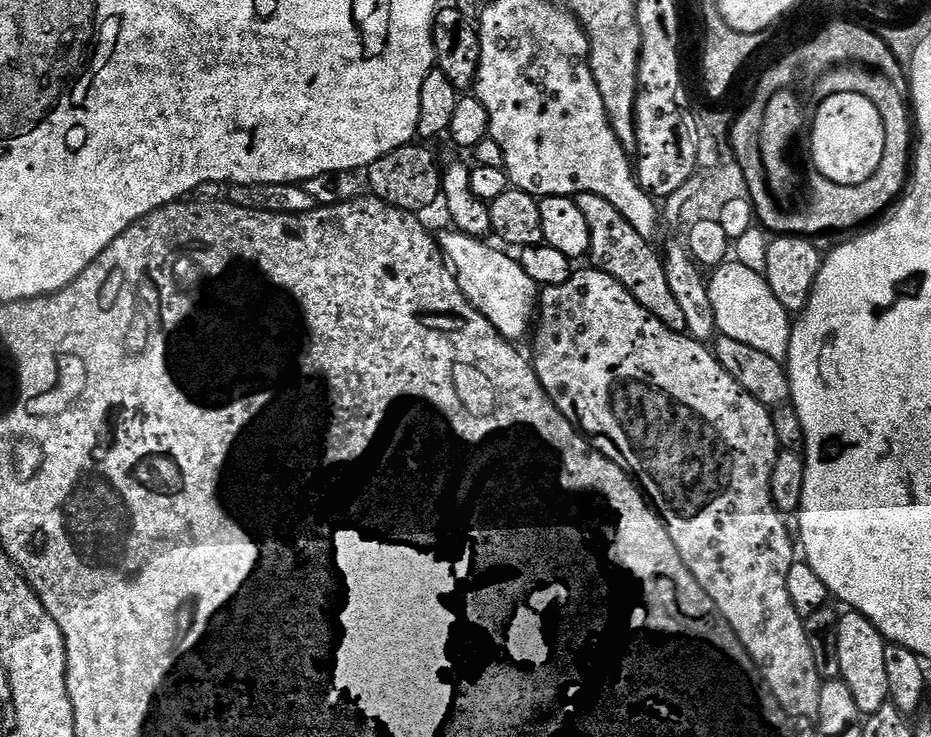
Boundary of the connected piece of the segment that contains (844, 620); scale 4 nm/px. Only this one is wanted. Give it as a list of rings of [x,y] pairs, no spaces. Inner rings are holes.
[[[845,611],[837,622],[836,656],[843,680],[853,695],[861,717],[867,718],[889,703],[890,680],[886,678],[886,641],[884,636],[861,612]]]

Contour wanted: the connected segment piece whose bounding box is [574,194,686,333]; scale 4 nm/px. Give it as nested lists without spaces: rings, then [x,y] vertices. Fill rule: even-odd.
[[[578,194],[574,197],[578,210],[588,223],[590,230],[590,246],[587,255],[592,256],[591,263],[597,268],[601,268],[606,274],[613,276],[619,284],[626,286],[626,290],[638,301],[643,308],[658,322],[662,322],[670,330],[686,333],[686,318],[682,315],[682,309],[678,307],[678,302],[674,299],[674,294],[670,290],[670,282],[666,282],[666,270],[661,253],[652,249],[653,245],[606,198],[598,198],[598,194]]]

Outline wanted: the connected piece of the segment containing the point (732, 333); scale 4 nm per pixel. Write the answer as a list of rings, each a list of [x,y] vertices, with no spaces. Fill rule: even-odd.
[[[727,260],[711,271],[707,281],[717,331],[783,363],[788,357],[792,318],[775,298],[763,275],[737,260]]]

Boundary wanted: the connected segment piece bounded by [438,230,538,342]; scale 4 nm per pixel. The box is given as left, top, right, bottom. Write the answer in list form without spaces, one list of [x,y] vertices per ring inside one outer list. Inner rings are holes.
[[[448,230],[438,240],[440,251],[456,273],[456,281],[465,298],[500,331],[505,340],[520,342],[527,332],[529,335],[530,325],[538,308],[538,286],[530,278],[530,274],[522,270],[515,255],[499,247],[491,248],[488,242],[487,239],[467,236],[465,232],[457,230]]]

